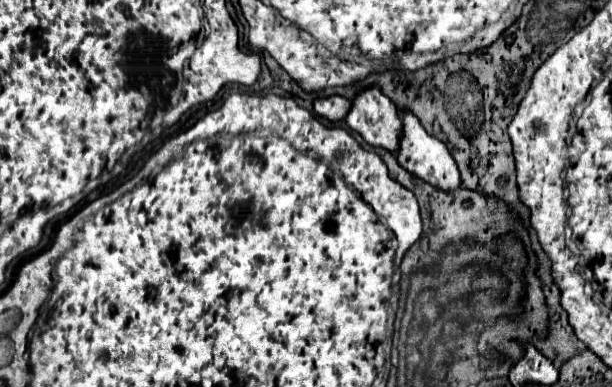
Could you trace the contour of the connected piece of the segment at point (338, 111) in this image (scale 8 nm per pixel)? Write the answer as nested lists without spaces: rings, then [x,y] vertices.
[[[330,95],[330,97],[318,97],[314,99],[314,111],[322,117],[326,117],[328,121],[340,121],[346,117],[348,113],[348,99],[340,97],[340,95]]]

